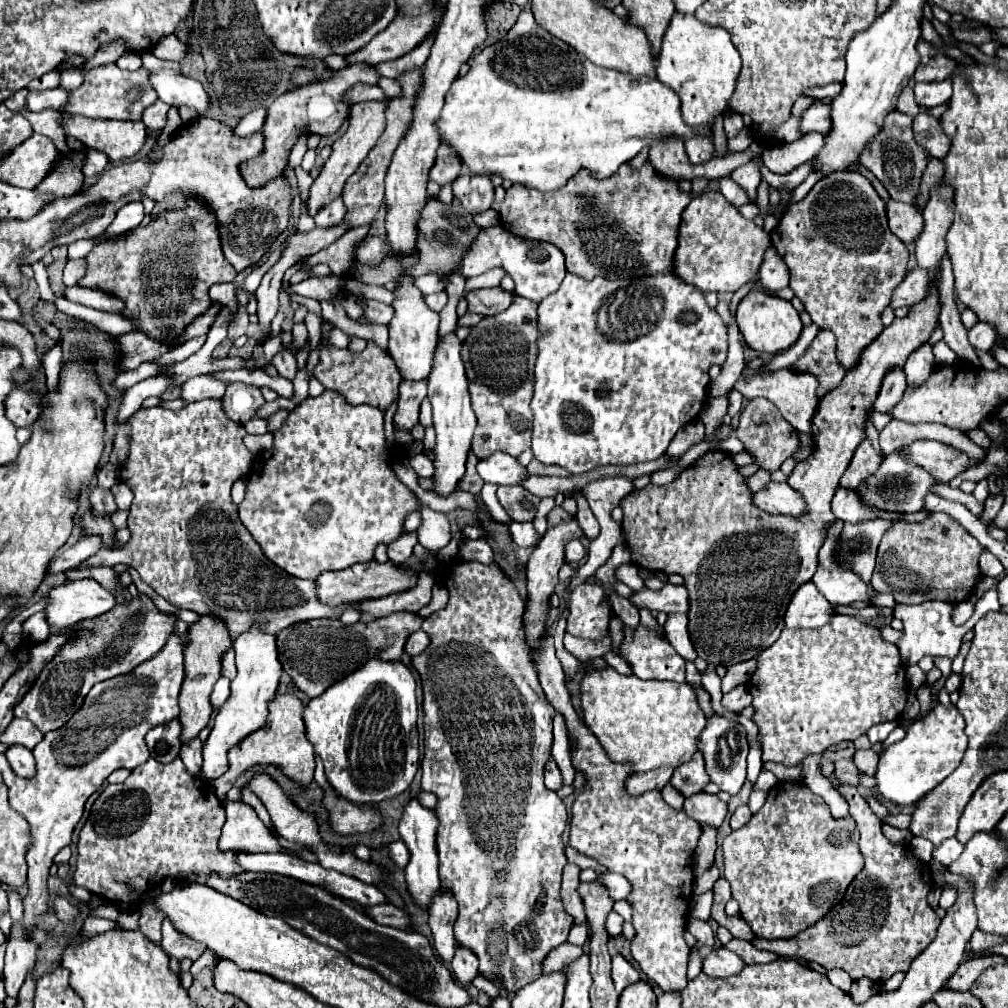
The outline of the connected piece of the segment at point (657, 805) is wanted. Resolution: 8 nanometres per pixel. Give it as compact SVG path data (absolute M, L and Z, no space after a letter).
M550 634L538 642L538 648L532 650L532 658L546 698L556 712L564 714L568 736L578 744L572 764L576 770L586 774L586 790L576 796L572 806L568 844L580 854L604 864L610 872L618 872L632 882L634 890L626 898L634 908L632 924L636 928L636 938L630 948L632 956L640 964L642 972L664 992L680 992L688 984L686 964L690 946L682 934L694 882L690 856L702 836L702 826L684 810L678 812L670 808L658 790L650 790L638 798L628 796L622 790L622 782L630 776L630 770L610 762L594 734L582 726L576 710L572 708L564 670L554 654L554 638Z

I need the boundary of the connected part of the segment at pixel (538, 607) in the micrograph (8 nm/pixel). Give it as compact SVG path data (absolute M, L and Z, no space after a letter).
M572 518L568 522L560 522L558 526L548 528L548 532L542 536L542 540L538 542L538 546L530 554L530 560L528 560L528 566L526 566L528 604L526 604L526 614L524 614L524 622L526 622L524 630L526 630L526 638L528 638L528 646L530 648L534 648L536 646L536 640L546 634L544 620L546 620L546 612L548 612L548 596L554 592L554 586L558 582L558 570L566 562L564 548L566 548L566 544L570 540L576 540L576 538L582 538L582 536L584 536L584 532L578 526L578 520L576 518Z

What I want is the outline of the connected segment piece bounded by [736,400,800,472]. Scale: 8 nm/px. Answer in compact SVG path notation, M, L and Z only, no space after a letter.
M750 400L750 402L748 402L748 406L746 406L746 408L742 410L742 414L740 414L738 434L736 434L736 436L738 436L738 440L740 440L742 444L746 444L746 450L756 456L756 464L758 464L758 466L762 466L764 470L774 472L774 470L780 468L780 464L782 464L786 458L790 458L790 456L794 456L794 454L798 452L800 440L798 440L796 428L792 428L792 424L786 422L780 414L776 414L774 420L764 420L764 414L762 414L764 408L766 408L764 404L768 404L768 402L760 402L758 406L756 406L756 400Z

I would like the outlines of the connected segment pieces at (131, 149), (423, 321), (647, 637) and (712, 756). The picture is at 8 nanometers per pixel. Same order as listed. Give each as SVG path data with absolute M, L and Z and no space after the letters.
M64 112L60 124L66 136L80 140L92 150L100 150L108 154L112 162L134 156L146 140L146 126L140 120L138 122L94 120L94 118L74 116Z
M402 274L396 278L394 294L394 316L388 324L390 330L390 342L388 352L396 360L398 370L408 380L422 380L426 374L430 374L432 356L434 356L434 342L438 340L438 314L424 302L424 294L416 286L416 278L410 274Z
M638 626L636 632L626 628L620 654L630 662L634 674L642 680L684 682L684 658L668 640Z
M716 712L708 718L708 726L704 734L700 734L700 752L706 760L706 770L710 774L710 780L720 786L720 790L726 790L730 794L736 794L742 784L746 782L746 756L748 756L748 742L746 742L746 730L740 722L728 720Z

